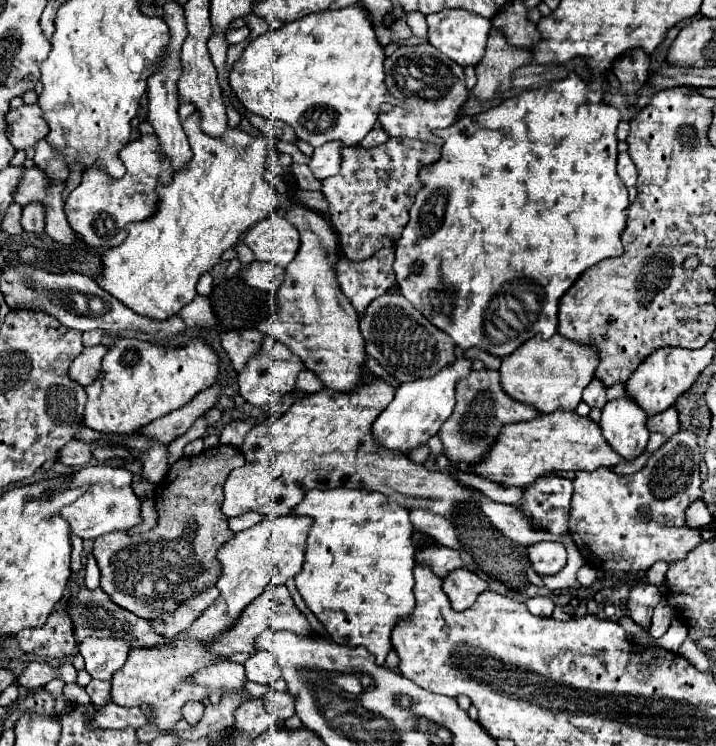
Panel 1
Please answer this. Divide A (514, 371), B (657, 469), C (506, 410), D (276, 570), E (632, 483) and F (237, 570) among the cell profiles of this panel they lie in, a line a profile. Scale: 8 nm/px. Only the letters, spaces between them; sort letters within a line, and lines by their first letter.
A
B E
C
D F

